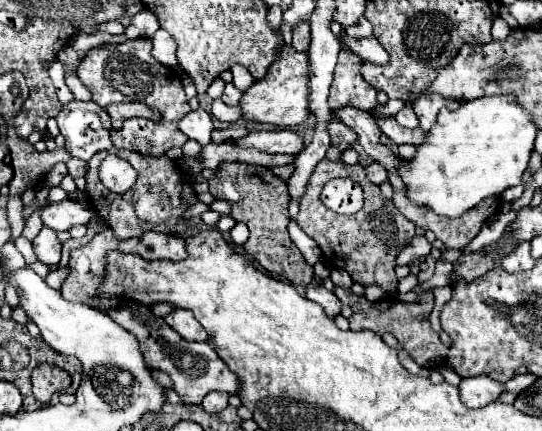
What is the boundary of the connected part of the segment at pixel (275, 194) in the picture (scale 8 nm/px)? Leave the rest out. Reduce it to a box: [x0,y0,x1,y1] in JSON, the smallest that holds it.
[209,163,315,285]

